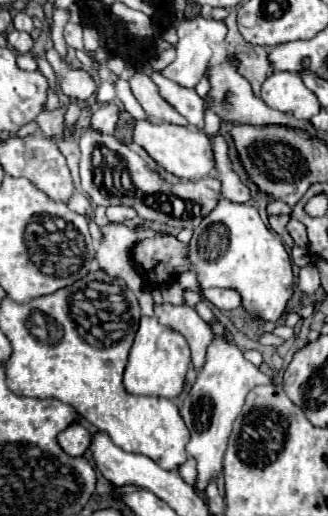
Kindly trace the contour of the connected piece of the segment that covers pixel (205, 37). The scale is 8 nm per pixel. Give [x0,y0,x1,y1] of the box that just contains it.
[159,19,227,89]

